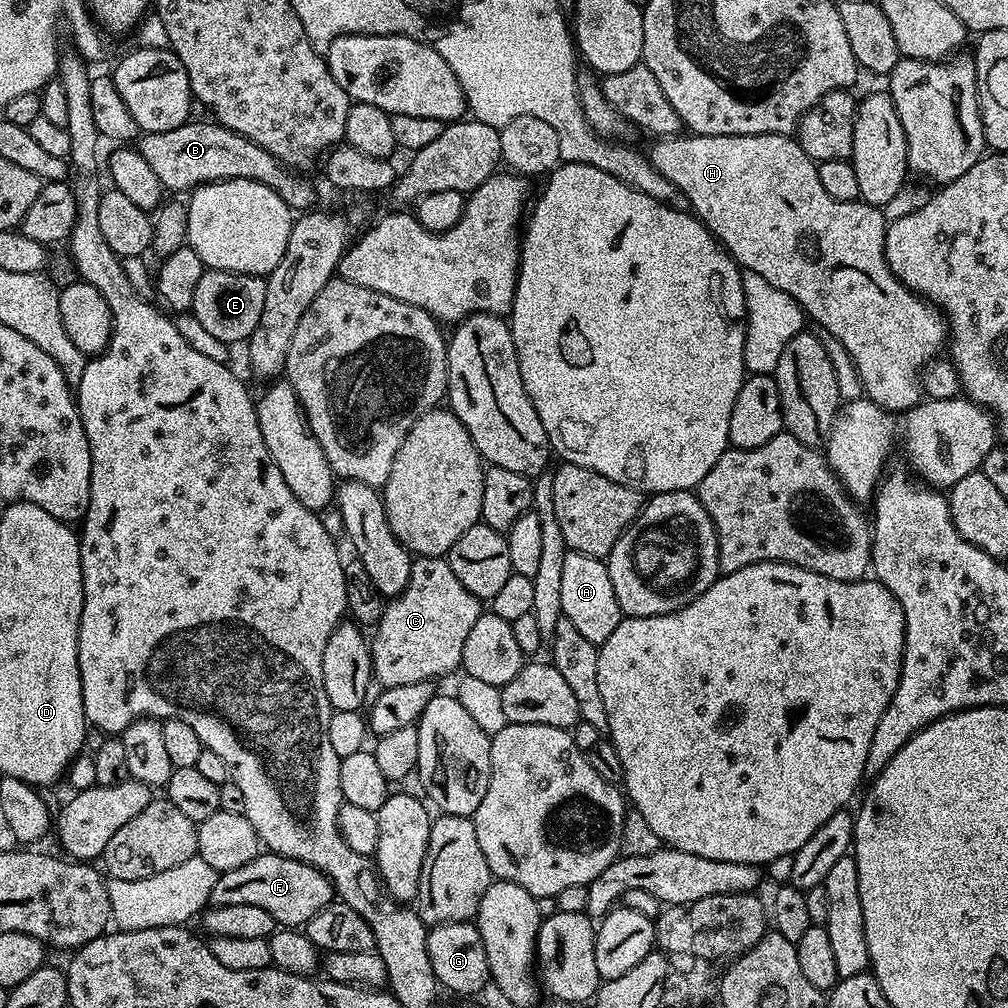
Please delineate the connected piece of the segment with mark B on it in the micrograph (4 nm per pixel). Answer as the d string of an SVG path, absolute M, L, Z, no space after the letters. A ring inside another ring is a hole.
M189 122L174 130L143 133L138 140L138 149L142 158L146 158L147 165L154 170L162 188L169 193L188 194L201 184L222 180L253 180L262 186L270 186L270 190L274 190L274 194L278 194L290 209L308 210L315 205L312 203L316 200L316 188L304 177L307 175L297 174L287 164L274 158L274 154L250 142L250 138L242 138L242 134L215 122Z

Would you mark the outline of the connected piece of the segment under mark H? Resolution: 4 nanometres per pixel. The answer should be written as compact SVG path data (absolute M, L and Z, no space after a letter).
M677 134L671 138L660 138L655 141L656 145L646 152L649 160L655 168L662 169L666 178L678 186L682 194L686 194L688 208L698 217L712 235L724 245L724 248L732 255L732 259L740 265L741 269L762 274L766 282L778 286L778 290L786 290L790 298L800 303L805 317L812 320L823 331L834 334L838 342L842 342L844 352L854 362L854 366L860 375L860 385L864 388L864 396L874 401L879 408L885 408L893 414L903 414L915 408L922 400L922 373L933 360L941 355L940 347L946 344L946 321L944 313L935 304L928 303L922 296L911 292L903 282L892 273L886 262L884 253L884 233L886 231L886 219L879 207L874 204L866 204L860 200L850 202L837 202L826 194L822 187L822 181L818 178L816 169L817 161L812 160L804 153L799 139L791 135L779 136L778 134L754 134L753 136L698 136L695 134Z

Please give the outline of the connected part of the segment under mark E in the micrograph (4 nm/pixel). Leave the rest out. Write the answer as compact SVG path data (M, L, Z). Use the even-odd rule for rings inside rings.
M209 268L199 278L194 289L190 312L198 318L198 322L202 322L202 327L209 334L214 334L214 338L218 338L218 342L235 346L243 345L248 336L254 334L254 326L258 326L258 318L262 318L264 303L266 303L265 277Z

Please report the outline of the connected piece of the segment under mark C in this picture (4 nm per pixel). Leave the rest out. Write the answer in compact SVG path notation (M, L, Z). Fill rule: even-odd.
M439 556L413 559L406 590L383 605L381 618L371 633L373 677L379 683L381 680L384 688L393 688L423 680L436 682L439 676L457 671L462 662L462 646L481 611L481 600L458 582L447 559Z

